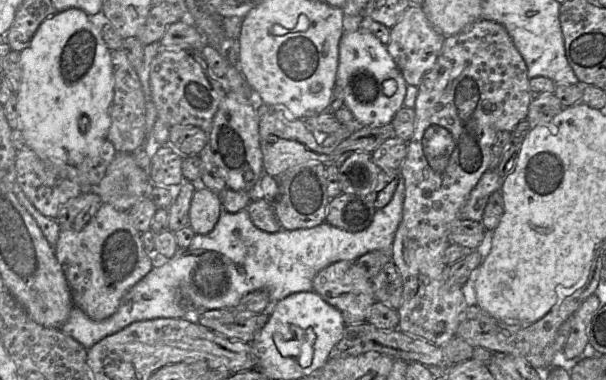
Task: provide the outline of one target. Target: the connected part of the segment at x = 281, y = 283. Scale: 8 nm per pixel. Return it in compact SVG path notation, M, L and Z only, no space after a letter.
M400 176L390 202L383 208L376 210L371 224L358 232L348 232L324 221L313 228L281 229L275 233L268 233L253 224L247 209L231 213L221 206L221 213L213 230L207 234L195 234L187 246L178 247L171 258L159 266L153 266L141 280L125 293L118 309L111 316L100 321L93 320L80 308L73 306L69 318L60 328L86 349L89 349L103 337L136 320L156 317L184 318L193 310L235 308L244 294L255 290L267 291L269 302L278 302L293 293L312 291L314 277L325 267L342 260L355 261L360 256L372 251L390 252L395 233L402 219L404 197L405 182Z

